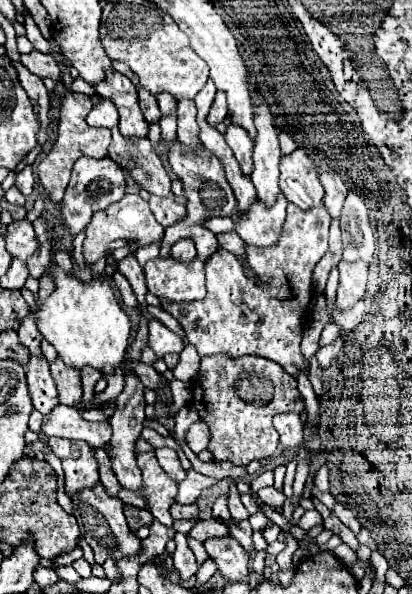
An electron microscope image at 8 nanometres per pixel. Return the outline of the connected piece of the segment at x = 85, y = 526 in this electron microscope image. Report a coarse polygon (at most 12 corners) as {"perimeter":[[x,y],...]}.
{"perimeter":[[102,485],[72,497],[80,533],[96,563],[132,557],[124,503]]}

